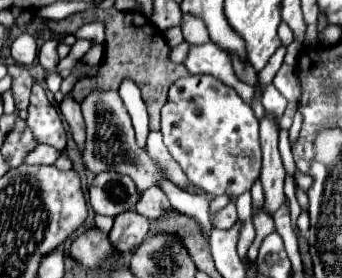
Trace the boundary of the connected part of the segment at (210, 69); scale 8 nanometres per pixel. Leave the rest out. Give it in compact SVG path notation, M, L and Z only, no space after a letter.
M214 43L190 45L190 51L184 59L184 67L194 75L206 73L206 75L212 75L212 77L220 79L222 83L234 87L238 91L238 95L244 99L244 103L248 103L248 105L252 105L252 99L256 97L256 89L238 81L238 77L234 75L230 57Z

